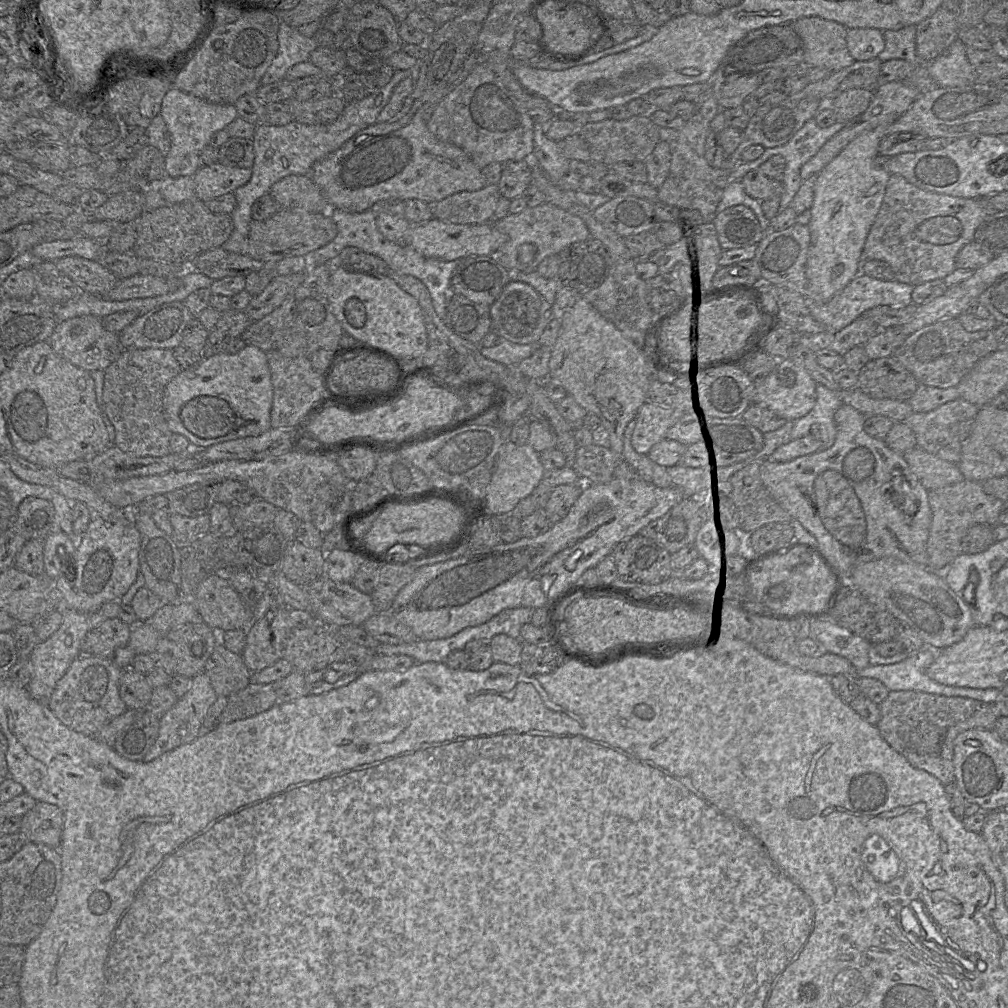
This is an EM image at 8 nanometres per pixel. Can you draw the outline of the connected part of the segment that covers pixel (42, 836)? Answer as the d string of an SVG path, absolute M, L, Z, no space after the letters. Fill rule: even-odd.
M37 802L21 817L19 832L28 842L59 848L64 825L62 810L47 802Z

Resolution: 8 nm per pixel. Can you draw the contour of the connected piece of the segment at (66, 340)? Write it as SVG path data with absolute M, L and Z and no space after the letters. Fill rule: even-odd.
M83 315L58 322L48 342L52 349L73 365L87 371L104 371L125 351L120 342L119 333L104 328L100 317Z

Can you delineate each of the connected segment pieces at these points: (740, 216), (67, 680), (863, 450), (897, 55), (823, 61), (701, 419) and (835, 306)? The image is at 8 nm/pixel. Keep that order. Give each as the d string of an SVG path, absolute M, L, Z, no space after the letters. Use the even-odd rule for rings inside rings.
M744 205L728 207L717 213L714 226L723 250L759 244L766 233L754 211Z
M81 654L57 682L48 707L70 729L95 737L104 725L128 709L119 691L122 672L106 657Z
M842 404L834 414L837 434L830 448L789 462L765 459L760 467L762 482L772 498L815 537L819 550L846 582L854 567L881 558L928 567L926 545L932 520L928 491L912 473L903 455L865 432L865 420L858 410Z
M909 25L899 30L882 30L882 36L885 47L877 56L881 63L901 59L916 67L927 64L916 53L916 25Z
M821 17L800 18L790 25L802 41L807 66L833 73L855 62L847 48L844 25Z
M697 410L688 411L668 429L665 439L678 441L685 446L700 442L710 425L710 419Z
M862 272L850 282L842 291L826 302L809 302L810 312L813 317L822 323L825 331L835 334L846 326L859 319L866 311L878 306L890 306L892 308L905 308L912 302L914 286L897 280L882 281L874 279Z

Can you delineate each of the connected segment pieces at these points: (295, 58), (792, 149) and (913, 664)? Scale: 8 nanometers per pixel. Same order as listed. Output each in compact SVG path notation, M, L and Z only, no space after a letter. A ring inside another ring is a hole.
M283 22L279 25L278 42L278 52L261 80L261 86L285 79L293 66L309 61L311 53L319 47L314 37L303 36L297 28Z
M812 118L808 120L786 144L773 148L765 148L762 155L755 160L749 162L741 161L730 173L730 180L742 180L749 171L758 168L762 163L767 161L773 155L781 155L786 161L786 167L784 169L784 177L782 181L783 193L780 197L781 211L782 209L790 206L791 201L793 200L795 194L802 184L802 179L800 176L801 167L814 155L816 155L821 147L837 132L839 132L845 126L845 124L847 123L840 123L839 121L837 121L829 127L821 128L816 124L814 118Z
M871 645L869 650L870 666L858 670L856 677L875 678L882 682L888 691L915 690L949 697L972 698L985 703L994 703L999 699L999 689L997 688L976 689L947 686L930 679L926 674L926 669L933 663L935 657L936 650L929 647L924 647L910 654L908 652L902 652L891 657L882 657L877 653L875 645Z

